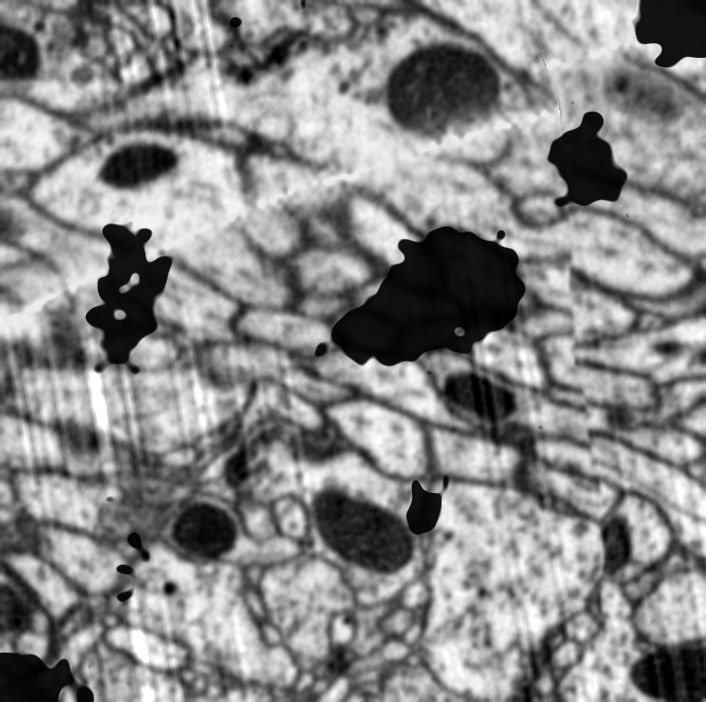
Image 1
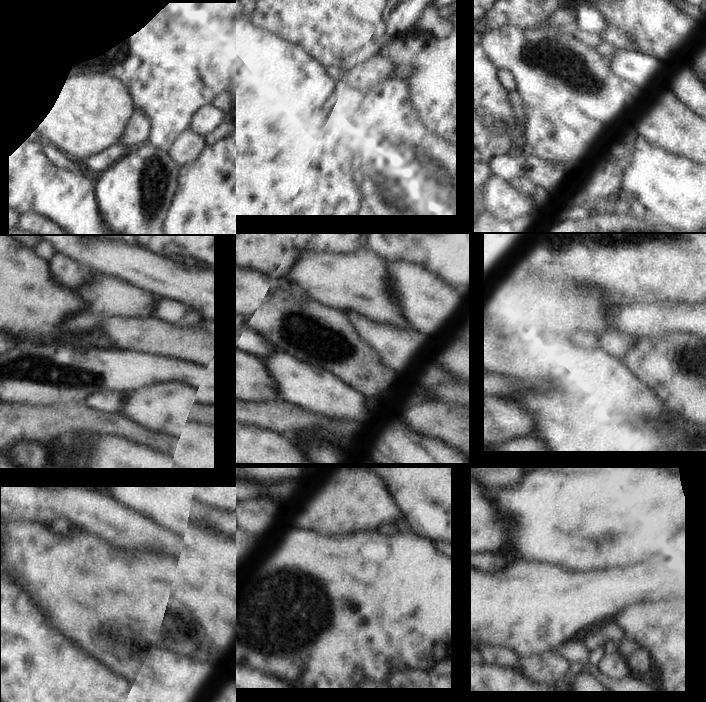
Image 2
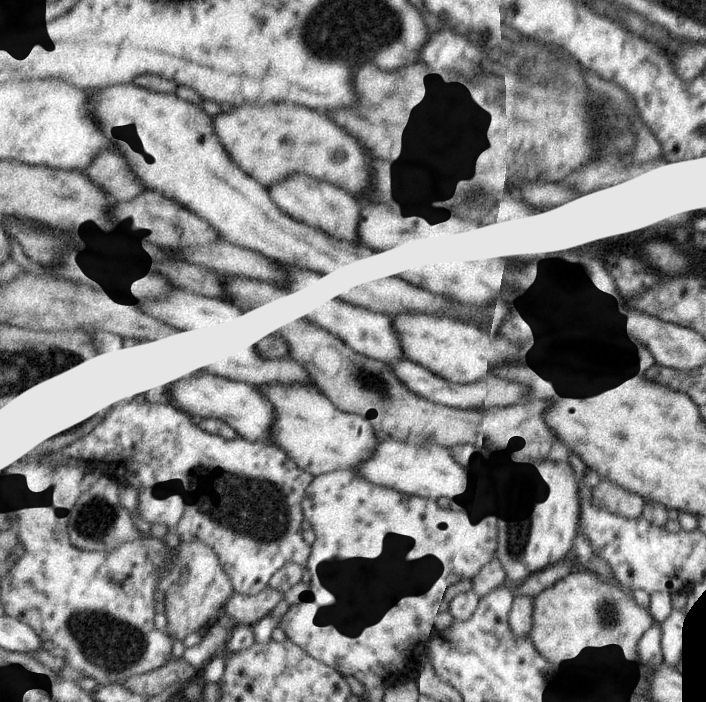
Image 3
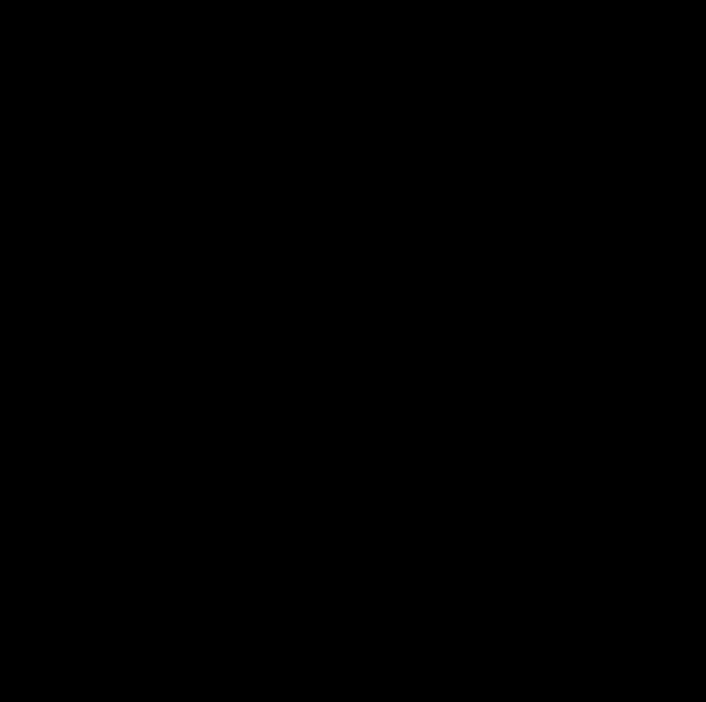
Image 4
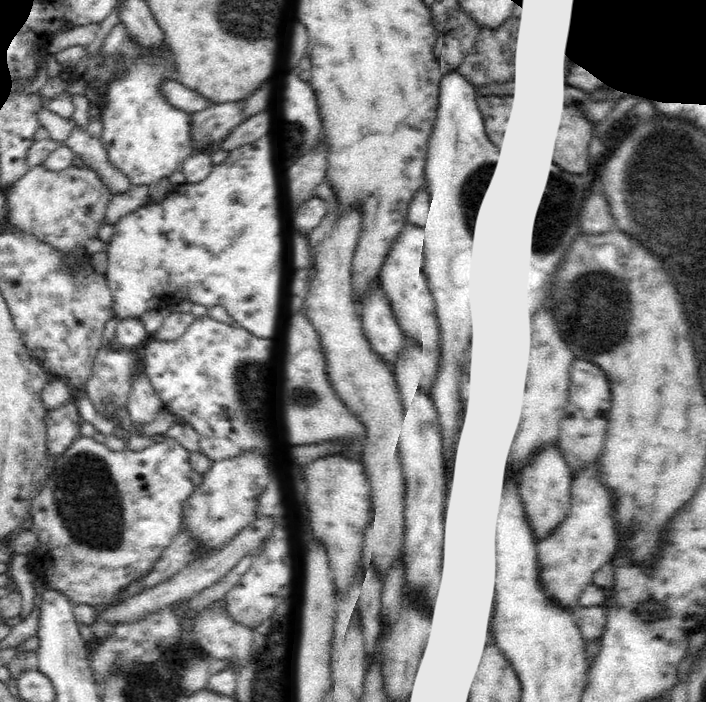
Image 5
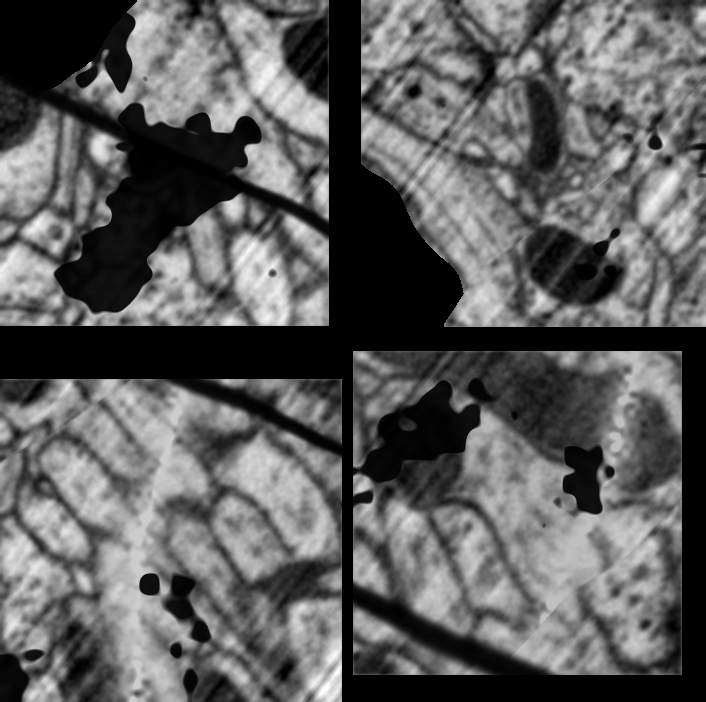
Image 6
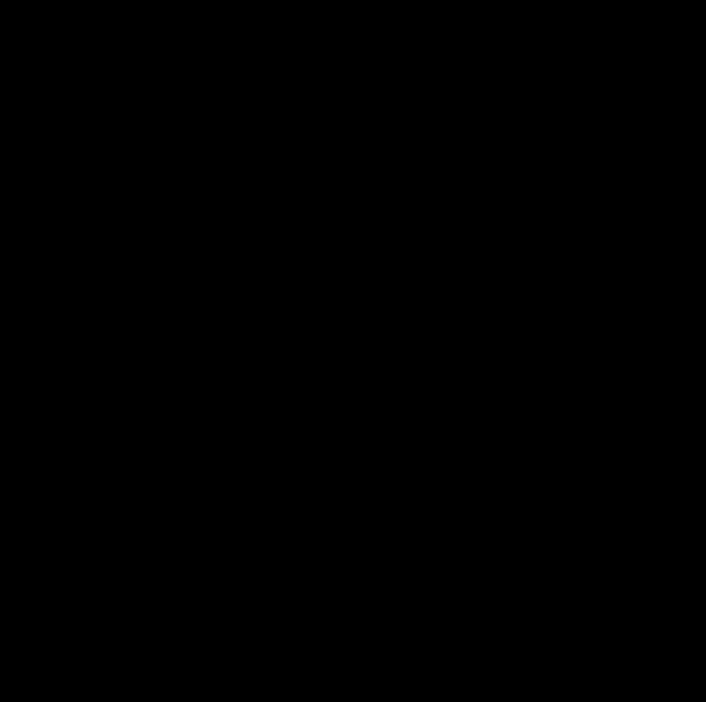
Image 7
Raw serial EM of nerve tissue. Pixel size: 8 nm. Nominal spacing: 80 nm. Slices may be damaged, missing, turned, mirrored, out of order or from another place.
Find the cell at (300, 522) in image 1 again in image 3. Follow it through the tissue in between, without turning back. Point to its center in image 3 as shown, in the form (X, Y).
(157, 505)

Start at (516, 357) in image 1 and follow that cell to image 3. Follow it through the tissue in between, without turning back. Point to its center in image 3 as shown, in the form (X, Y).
(373, 335)

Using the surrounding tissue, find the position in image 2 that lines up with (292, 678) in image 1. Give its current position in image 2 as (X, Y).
(482, 34)

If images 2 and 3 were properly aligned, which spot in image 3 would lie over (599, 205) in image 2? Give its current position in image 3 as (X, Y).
(30, 461)

